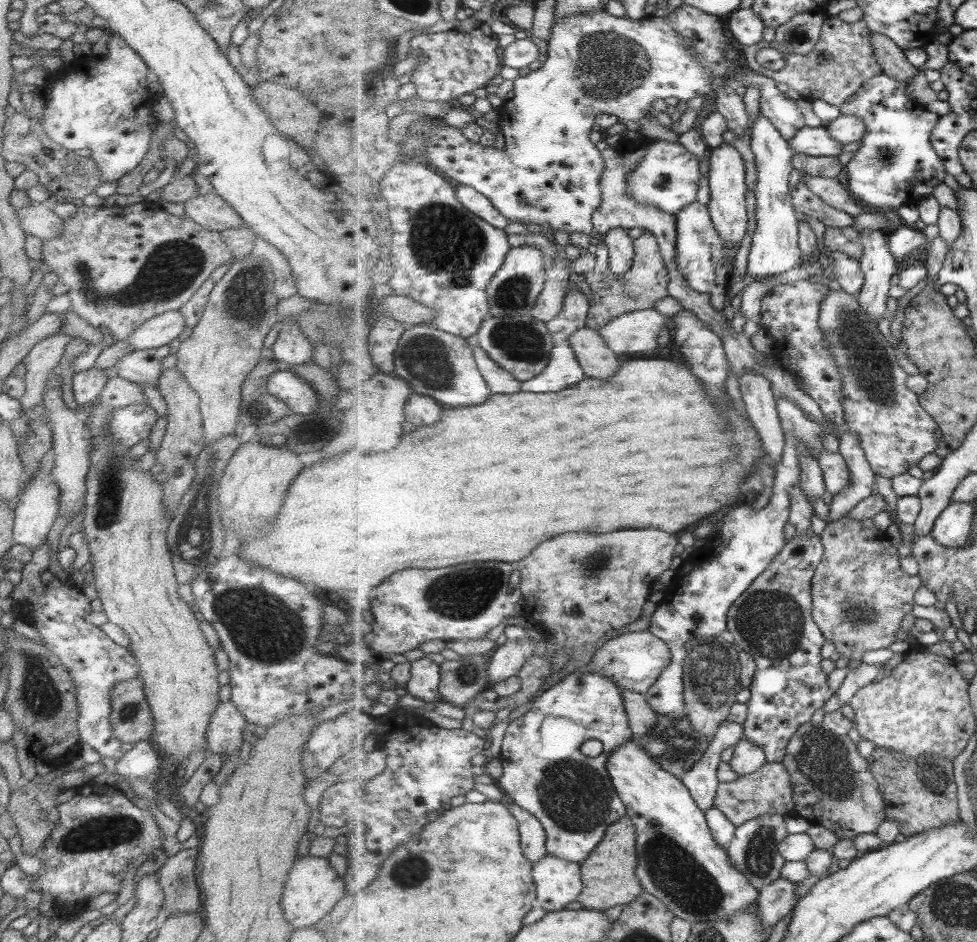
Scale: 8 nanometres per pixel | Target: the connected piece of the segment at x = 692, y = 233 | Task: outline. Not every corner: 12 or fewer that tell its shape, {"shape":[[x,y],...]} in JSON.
{"shape":[[709,208],[674,215],[679,274],[725,308],[734,262]]}

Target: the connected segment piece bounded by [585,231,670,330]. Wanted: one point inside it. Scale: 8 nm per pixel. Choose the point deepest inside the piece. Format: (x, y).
(647, 282)

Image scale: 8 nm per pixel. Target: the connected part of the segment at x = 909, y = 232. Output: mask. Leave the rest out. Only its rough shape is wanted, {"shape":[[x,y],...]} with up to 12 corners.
{"shape":[[906,224],[890,230],[890,250],[899,264],[929,243]]}

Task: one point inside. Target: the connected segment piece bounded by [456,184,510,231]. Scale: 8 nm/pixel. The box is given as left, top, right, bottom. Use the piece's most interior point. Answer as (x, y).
(473, 200)

